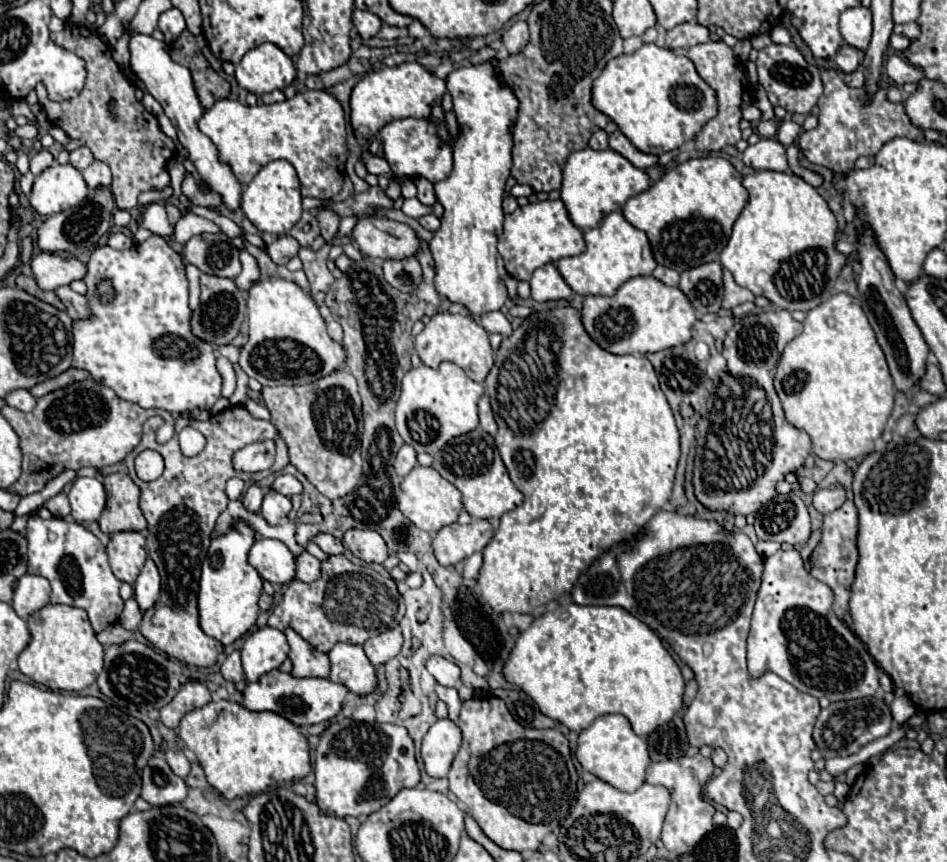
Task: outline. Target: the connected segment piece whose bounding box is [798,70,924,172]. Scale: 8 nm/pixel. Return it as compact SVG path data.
M826 70L822 74L824 94L818 100L818 126L814 130L800 134L800 150L812 162L826 166L834 172L848 172L854 168L858 156L874 156L880 146L896 136L910 138L914 142L924 142L924 132L916 128L902 102L890 102L888 90L890 86L880 86L876 94L870 94L864 88L850 88L844 84L836 70Z

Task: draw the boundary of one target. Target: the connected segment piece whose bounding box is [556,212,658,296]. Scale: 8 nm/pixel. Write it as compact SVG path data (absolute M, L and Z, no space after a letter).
M612 212L602 218L600 226L586 230L584 242L586 242L586 250L580 256L562 258L556 264L566 284L580 296L588 296L588 294L612 296L626 280L634 276L648 276L658 266L652 258L652 250L646 234L630 226L624 220L622 212Z

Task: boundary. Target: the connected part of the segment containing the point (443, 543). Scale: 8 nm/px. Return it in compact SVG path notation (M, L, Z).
M472 520L470 524L450 524L444 526L432 542L434 556L442 566L454 566L464 558L480 552L494 536L492 524L488 520Z

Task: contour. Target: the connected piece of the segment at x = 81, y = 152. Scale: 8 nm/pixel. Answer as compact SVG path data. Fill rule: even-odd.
M86 146L70 152L70 164L72 164L76 170L84 170L84 168L88 168L92 162L94 162L94 156L92 156L90 150L86 150Z

